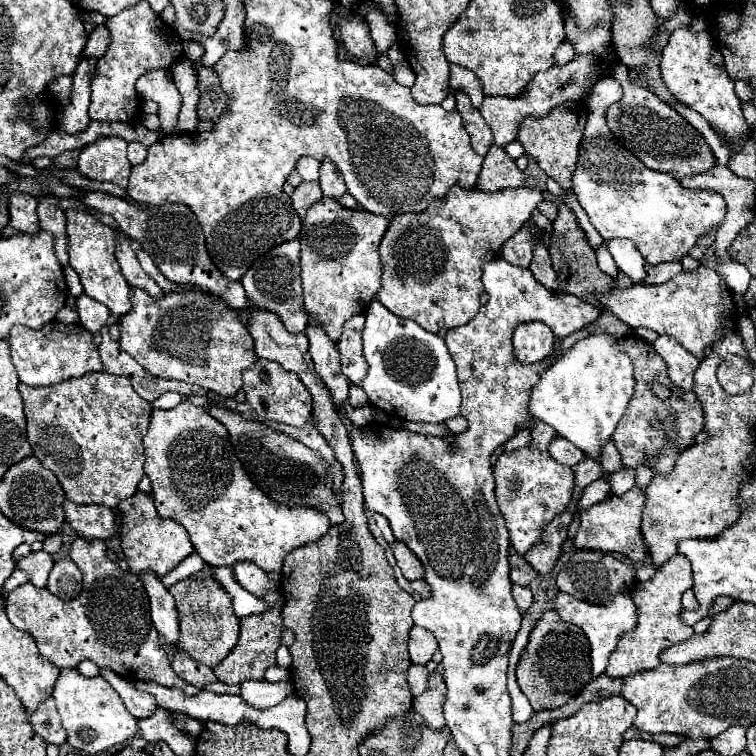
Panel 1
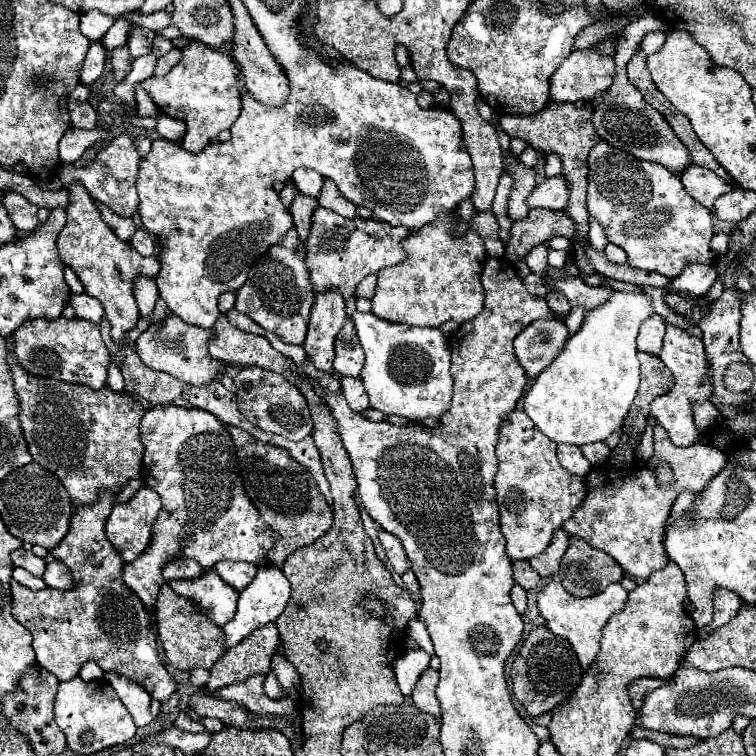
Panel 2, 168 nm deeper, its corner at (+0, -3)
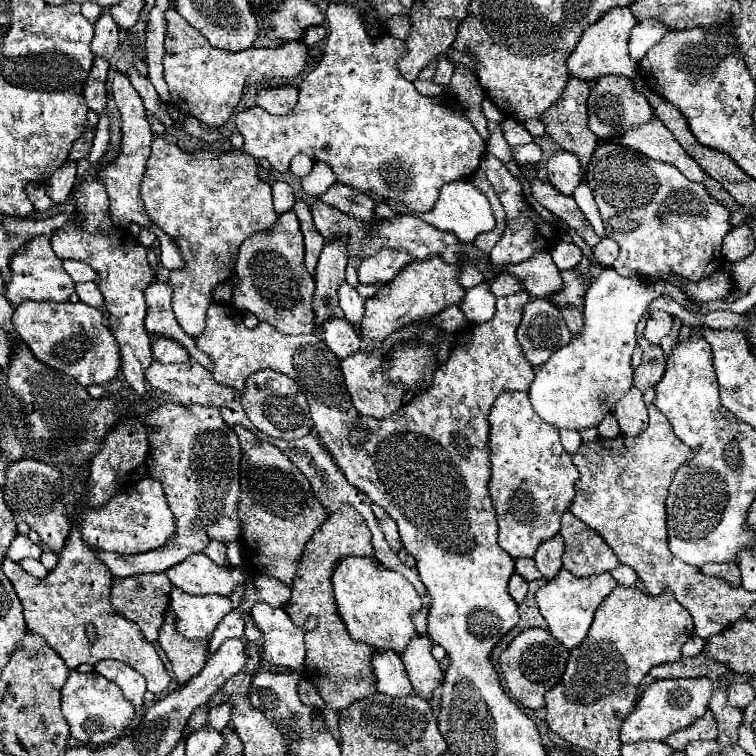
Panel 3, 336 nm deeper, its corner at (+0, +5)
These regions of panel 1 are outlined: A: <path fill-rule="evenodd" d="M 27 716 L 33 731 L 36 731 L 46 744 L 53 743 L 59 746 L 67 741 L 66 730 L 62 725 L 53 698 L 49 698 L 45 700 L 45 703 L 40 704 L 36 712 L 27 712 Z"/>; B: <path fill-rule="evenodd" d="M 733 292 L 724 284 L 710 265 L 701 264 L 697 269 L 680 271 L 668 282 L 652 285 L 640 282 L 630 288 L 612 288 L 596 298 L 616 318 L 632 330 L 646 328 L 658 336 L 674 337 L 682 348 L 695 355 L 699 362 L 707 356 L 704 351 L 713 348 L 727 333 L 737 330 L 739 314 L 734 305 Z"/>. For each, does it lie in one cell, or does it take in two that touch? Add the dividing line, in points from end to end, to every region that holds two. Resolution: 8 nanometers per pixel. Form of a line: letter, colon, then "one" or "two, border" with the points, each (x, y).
A: one
B: one

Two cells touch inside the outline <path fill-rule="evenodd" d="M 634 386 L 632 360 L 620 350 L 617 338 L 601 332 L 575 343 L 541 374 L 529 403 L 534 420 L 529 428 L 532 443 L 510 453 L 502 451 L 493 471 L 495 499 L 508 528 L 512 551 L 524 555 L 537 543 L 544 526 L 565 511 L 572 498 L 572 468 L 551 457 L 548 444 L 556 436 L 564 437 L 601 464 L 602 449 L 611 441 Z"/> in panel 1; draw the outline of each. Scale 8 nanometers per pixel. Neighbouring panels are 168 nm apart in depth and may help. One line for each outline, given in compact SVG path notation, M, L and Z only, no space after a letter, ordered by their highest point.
M599 332L575 343L574 347L556 359L556 362L541 374L538 383L533 387L529 412L534 421L546 423L556 431L557 436L564 437L586 457L601 464L602 449L611 441L614 430L632 398L634 386L632 360L620 350L617 338Z
M537 420L529 431L532 443L510 453L502 451L493 471L495 499L508 528L511 549L519 555L524 555L537 543L544 526L565 511L574 490L571 466L558 463L548 451L548 444L557 436L556 431Z

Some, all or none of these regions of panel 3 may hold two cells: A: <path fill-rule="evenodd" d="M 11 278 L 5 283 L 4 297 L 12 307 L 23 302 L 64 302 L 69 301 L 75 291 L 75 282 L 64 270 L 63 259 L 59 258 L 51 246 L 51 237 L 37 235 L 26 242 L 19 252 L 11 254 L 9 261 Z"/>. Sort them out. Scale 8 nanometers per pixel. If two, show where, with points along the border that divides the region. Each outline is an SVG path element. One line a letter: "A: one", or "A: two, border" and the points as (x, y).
A: one

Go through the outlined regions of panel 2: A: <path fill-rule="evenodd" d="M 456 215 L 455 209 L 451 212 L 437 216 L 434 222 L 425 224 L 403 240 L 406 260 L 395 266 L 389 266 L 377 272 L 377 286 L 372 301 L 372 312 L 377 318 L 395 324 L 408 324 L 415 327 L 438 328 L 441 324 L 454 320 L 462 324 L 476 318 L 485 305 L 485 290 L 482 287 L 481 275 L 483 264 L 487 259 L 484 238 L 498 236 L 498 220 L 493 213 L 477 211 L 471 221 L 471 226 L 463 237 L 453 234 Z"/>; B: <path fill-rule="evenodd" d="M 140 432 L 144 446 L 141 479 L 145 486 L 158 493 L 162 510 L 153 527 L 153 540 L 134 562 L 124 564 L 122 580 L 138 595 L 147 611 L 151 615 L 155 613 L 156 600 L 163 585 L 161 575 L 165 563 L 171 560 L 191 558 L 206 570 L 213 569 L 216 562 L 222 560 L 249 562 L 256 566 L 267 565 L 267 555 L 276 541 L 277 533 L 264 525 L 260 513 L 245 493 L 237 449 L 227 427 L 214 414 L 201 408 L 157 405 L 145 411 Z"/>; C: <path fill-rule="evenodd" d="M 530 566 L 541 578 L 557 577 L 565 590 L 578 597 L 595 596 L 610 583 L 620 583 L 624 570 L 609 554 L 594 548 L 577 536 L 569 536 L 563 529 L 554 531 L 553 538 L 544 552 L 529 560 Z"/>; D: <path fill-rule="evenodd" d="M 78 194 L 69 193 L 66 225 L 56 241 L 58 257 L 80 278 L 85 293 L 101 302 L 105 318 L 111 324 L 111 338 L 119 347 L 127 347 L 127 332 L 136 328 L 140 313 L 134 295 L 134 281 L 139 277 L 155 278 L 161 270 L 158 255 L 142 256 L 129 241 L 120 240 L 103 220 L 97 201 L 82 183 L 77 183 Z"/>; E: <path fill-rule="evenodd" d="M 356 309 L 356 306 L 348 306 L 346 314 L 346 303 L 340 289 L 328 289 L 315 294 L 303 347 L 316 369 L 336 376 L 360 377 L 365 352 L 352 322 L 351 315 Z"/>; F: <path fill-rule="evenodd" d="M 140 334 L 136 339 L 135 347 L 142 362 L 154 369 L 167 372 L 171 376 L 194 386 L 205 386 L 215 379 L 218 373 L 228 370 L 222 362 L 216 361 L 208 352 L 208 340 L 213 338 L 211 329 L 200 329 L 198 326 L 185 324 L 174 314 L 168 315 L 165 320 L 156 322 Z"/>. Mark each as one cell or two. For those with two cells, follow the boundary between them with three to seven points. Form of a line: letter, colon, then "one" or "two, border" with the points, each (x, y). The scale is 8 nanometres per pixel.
A: one
B: one
C: two, border (569, 536), (568, 545), (560, 559), (556, 575)
D: one
E: two, border (348, 314), (333, 339), (334, 356), (332, 368), (336, 374)
F: one

